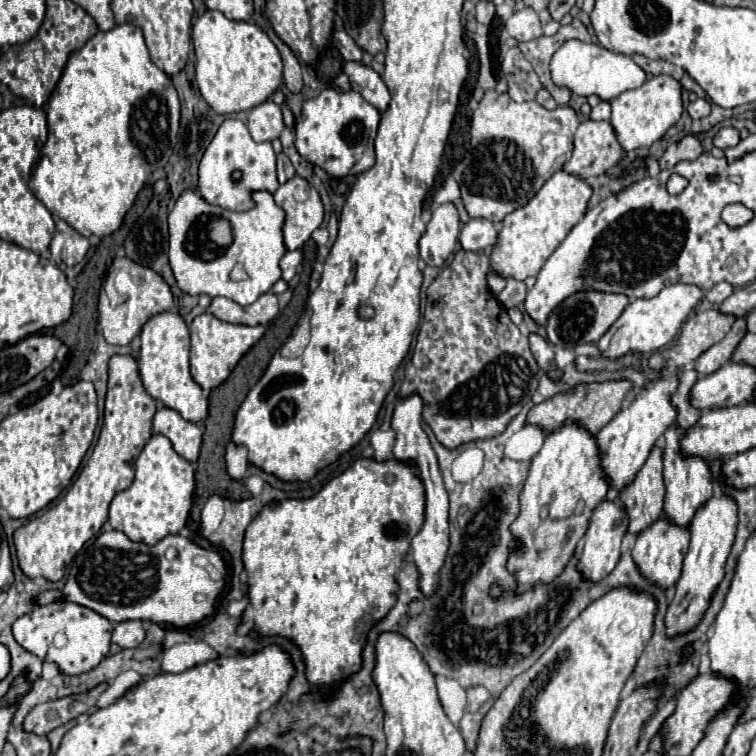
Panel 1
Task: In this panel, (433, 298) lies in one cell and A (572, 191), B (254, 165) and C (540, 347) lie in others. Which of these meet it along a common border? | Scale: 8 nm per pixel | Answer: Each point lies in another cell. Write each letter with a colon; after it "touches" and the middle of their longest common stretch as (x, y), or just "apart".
A: touches (489, 260)
B: apart
C: touches (532, 353)

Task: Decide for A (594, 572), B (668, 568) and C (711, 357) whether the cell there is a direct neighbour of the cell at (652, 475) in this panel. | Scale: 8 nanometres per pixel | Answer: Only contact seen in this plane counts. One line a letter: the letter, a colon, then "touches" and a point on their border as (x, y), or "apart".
A: touches (625, 511)
B: touches (649, 523)
C: apart

